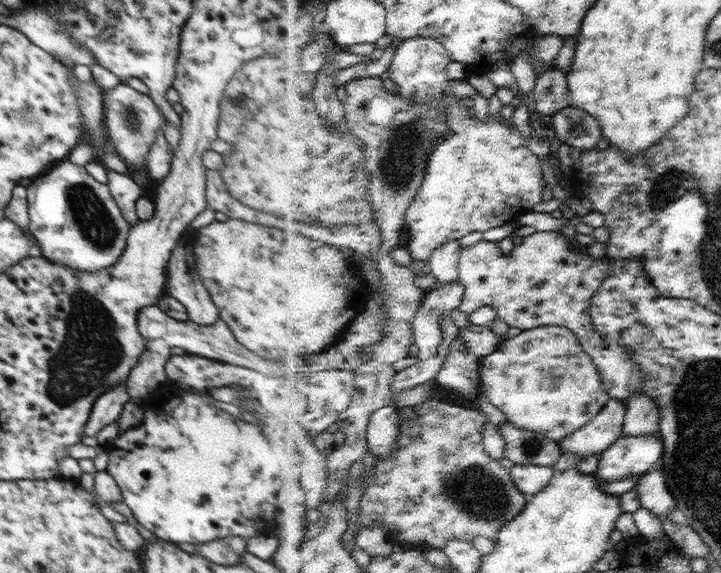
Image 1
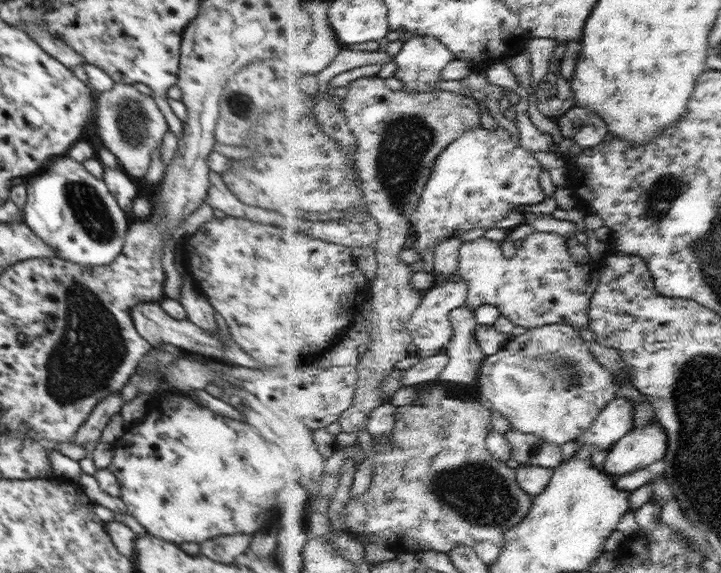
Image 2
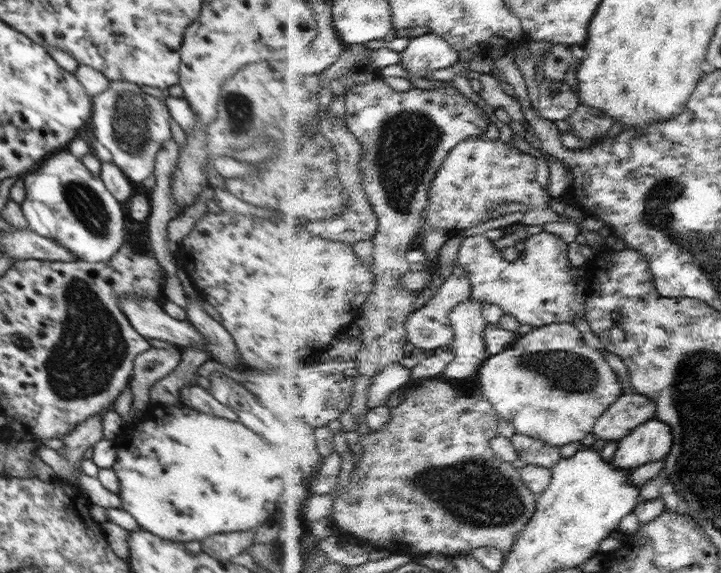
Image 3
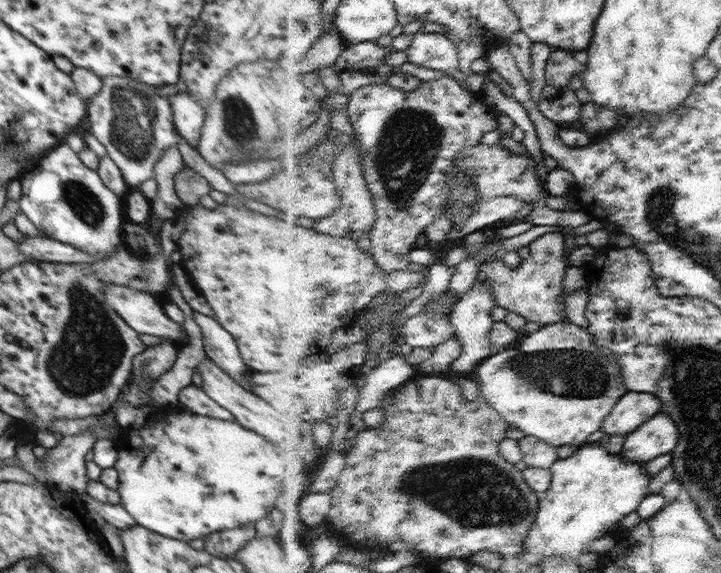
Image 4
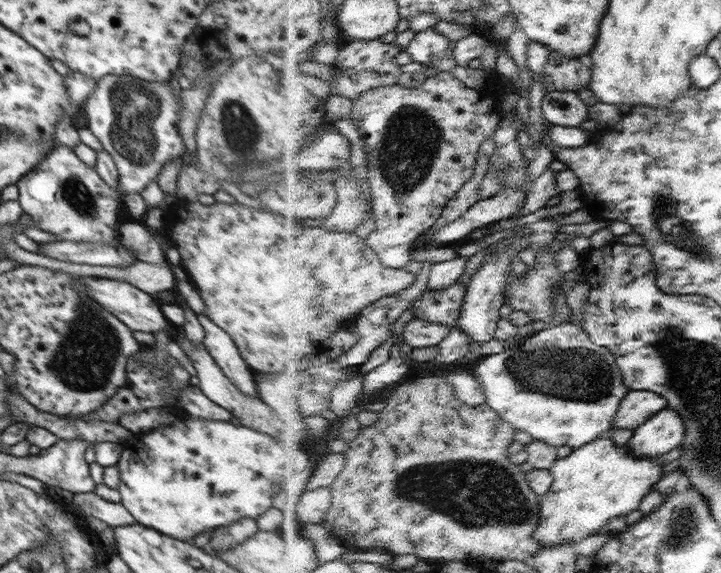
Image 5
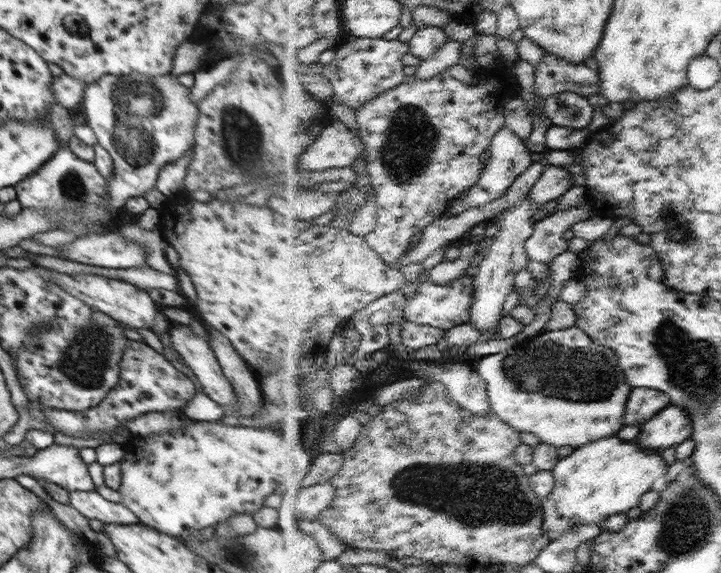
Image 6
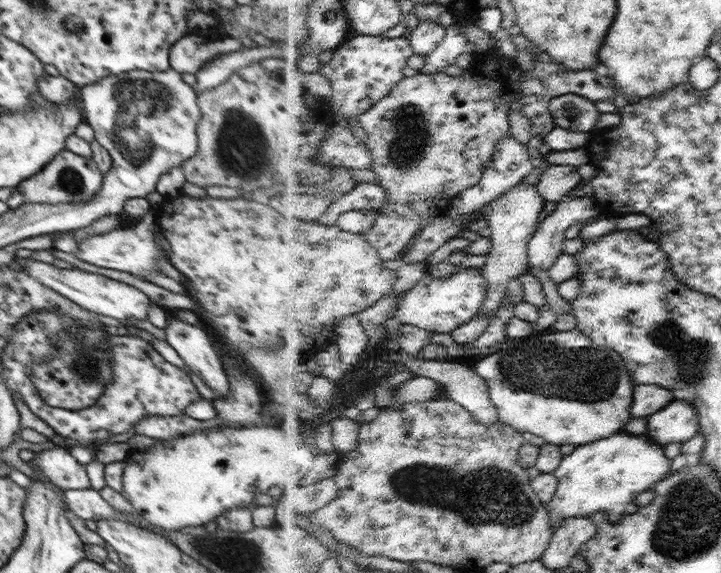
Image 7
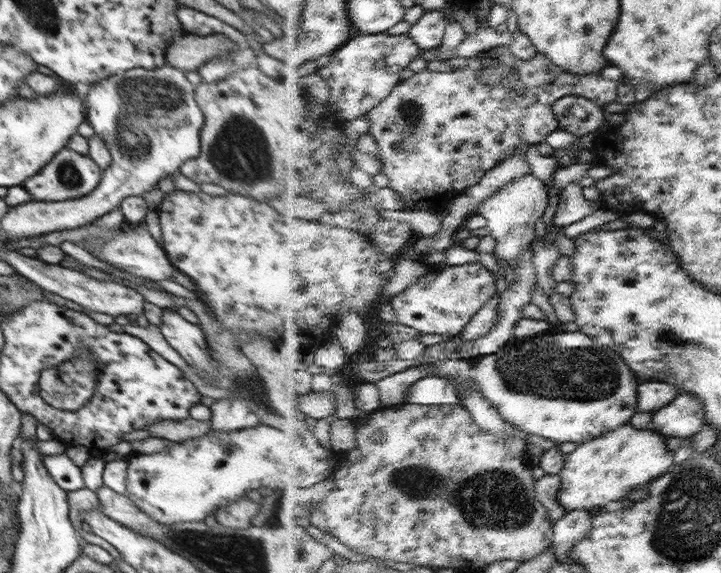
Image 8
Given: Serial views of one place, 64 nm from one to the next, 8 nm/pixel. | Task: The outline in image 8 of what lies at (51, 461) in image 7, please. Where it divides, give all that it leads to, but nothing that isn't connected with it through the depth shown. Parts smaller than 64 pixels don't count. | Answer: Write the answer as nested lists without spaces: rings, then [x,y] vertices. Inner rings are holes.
[[[65,453],[44,455],[43,460],[48,474],[62,490],[68,492],[85,487],[81,469]]]

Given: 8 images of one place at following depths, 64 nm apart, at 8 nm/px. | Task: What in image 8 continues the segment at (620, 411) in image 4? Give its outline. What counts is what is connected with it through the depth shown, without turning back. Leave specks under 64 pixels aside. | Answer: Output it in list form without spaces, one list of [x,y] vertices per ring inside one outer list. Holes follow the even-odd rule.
[[[644,381],[640,386],[639,411],[654,414],[669,406],[680,396],[680,389],[669,382]]]

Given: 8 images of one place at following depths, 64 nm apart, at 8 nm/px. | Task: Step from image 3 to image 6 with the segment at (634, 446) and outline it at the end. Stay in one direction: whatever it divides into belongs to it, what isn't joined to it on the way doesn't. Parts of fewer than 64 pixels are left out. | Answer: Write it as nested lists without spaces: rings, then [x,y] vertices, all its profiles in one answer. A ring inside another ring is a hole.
[[[670,405],[642,426],[637,437],[643,448],[663,452],[677,447],[693,435],[694,423],[689,412],[678,405]]]

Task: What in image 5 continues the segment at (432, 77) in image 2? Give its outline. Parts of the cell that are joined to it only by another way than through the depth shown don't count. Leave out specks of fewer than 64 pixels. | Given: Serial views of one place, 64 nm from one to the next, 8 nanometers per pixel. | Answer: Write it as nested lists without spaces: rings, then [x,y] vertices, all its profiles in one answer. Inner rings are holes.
[[[429,28],[420,31],[411,41],[406,51],[413,60],[423,64],[435,64],[441,74],[454,70],[458,66],[458,58],[453,56],[455,42],[448,37]]]

